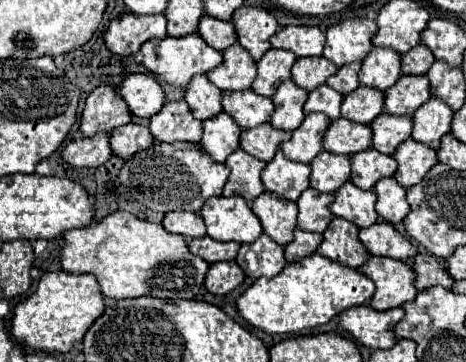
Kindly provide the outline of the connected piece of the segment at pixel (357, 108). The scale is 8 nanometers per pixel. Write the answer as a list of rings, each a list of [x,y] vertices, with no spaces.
[[[359,86],[355,92],[347,94],[341,106],[341,116],[359,122],[359,124],[371,124],[381,112],[385,104],[385,94],[377,92],[369,86]]]

